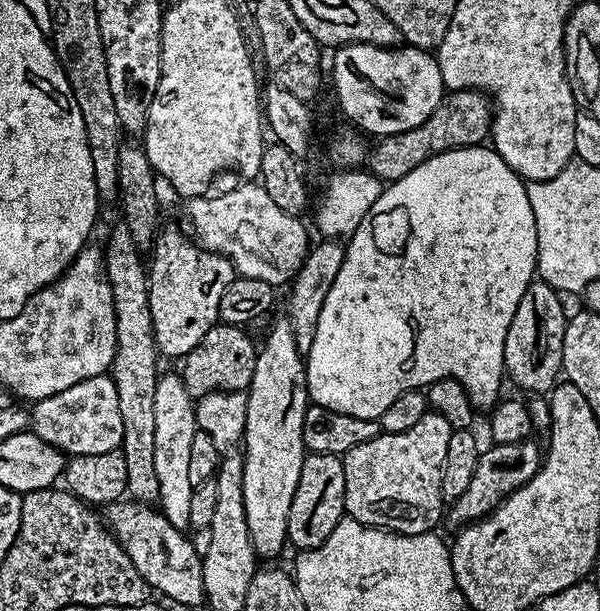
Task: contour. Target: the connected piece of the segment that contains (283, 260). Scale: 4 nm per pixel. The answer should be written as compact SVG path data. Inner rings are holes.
M246 180L241 184L243 186L226 190L215 198L185 199L186 218L194 229L193 237L203 250L224 255L243 278L264 280L275 288L281 288L285 282L286 285L293 283L312 245L303 219L288 216L257 181Z

